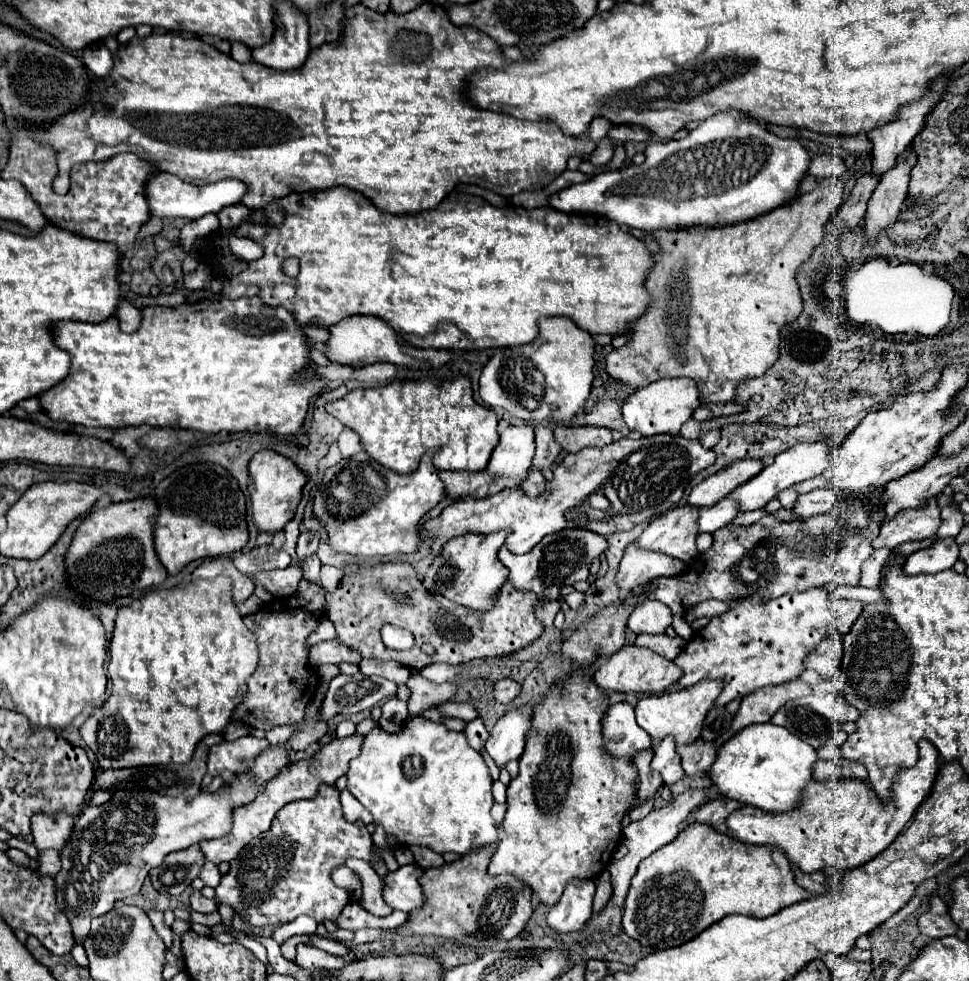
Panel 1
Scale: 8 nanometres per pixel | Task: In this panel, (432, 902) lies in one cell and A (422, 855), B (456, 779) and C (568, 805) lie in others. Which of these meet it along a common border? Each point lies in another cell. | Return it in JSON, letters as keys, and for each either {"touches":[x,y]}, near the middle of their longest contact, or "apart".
{"A":{"touches":[436,867]},"B":{"touches":[478,849]},"C":{"touches":[508,874]}}

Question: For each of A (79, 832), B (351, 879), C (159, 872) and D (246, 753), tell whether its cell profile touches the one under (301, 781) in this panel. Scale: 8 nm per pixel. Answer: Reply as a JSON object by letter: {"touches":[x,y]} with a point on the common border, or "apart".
{"A":{"touches":[231,821]},"B":"apart","C":{"touches":[200,850]},"D":"apart"}

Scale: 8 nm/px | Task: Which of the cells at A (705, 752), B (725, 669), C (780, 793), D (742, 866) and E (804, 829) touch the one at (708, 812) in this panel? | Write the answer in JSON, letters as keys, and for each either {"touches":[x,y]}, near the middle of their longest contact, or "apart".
{"A":"apart","B":"apart","C":{"touches":[734,800]},"D":{"touches":[711,827]},"E":{"touches":[726,819]}}

